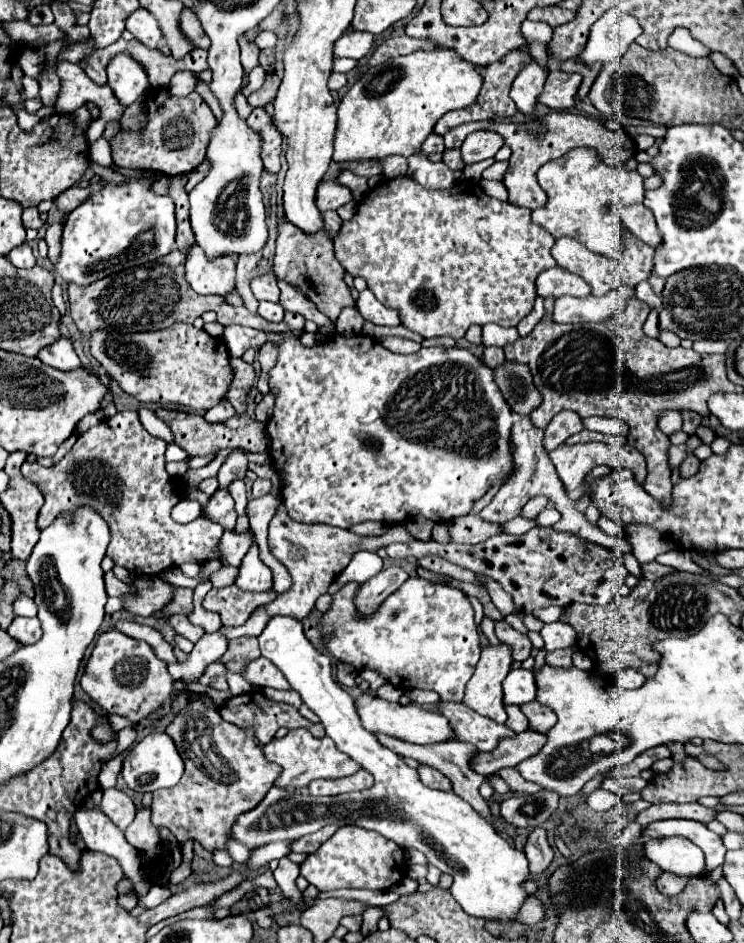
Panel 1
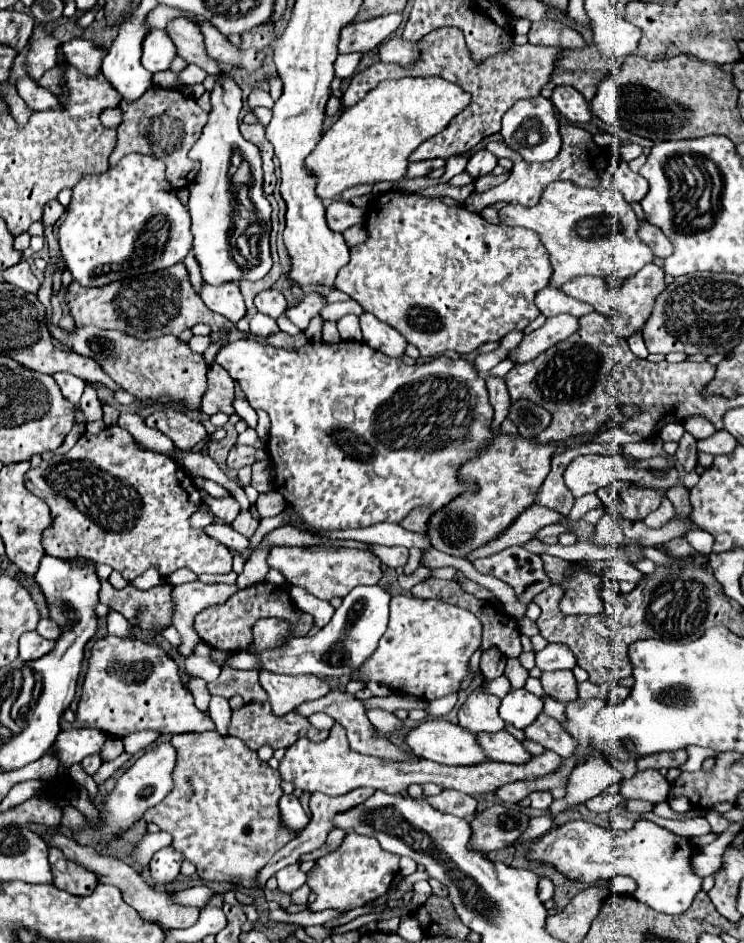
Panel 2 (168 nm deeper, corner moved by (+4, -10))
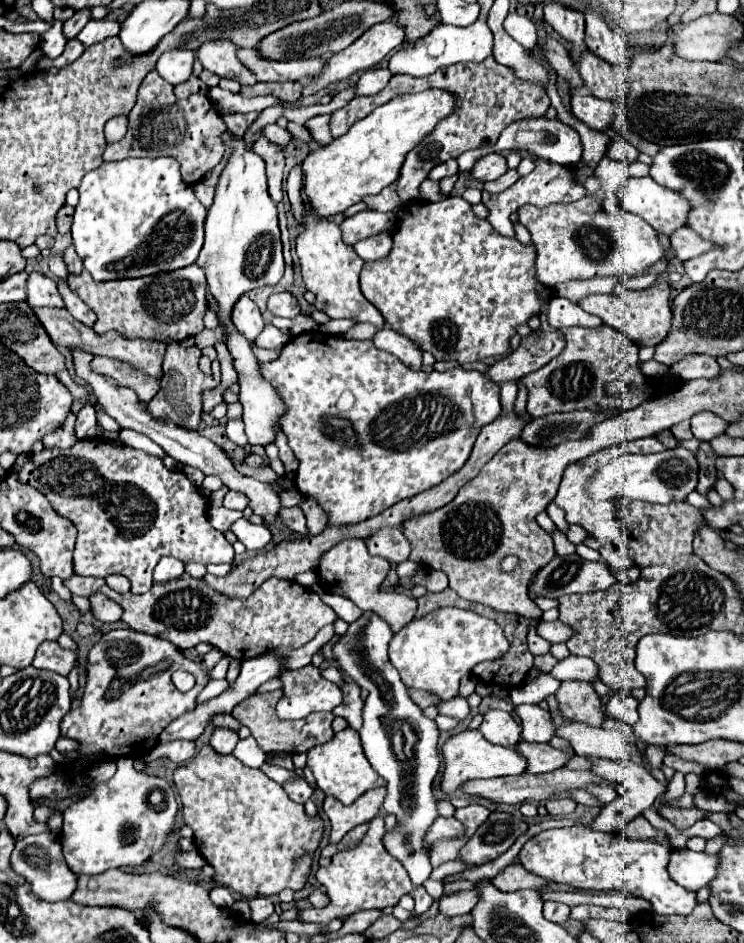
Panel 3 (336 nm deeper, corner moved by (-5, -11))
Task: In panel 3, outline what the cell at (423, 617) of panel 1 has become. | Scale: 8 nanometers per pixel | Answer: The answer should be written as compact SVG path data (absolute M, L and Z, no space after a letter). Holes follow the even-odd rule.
M440 608L400 628L390 642L388 654L392 666L400 672L400 678L406 686L426 690L442 700L450 700L458 696L462 676L470 674L478 662L496 660L506 650L508 640L496 622L472 610Z

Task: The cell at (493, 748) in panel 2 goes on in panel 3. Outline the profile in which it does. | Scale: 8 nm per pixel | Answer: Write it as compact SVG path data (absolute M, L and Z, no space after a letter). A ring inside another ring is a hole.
M520 740L514 750L526 758L526 772L530 774L546 774L546 772L554 772L556 768L562 768L568 762L568 754L560 752L556 748L552 748L550 744L532 744L526 740Z

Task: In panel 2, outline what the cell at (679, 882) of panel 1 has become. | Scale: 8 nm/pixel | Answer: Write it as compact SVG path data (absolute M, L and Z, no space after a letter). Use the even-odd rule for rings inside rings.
M639 819L629 831L615 831L593 825L589 821L569 821L561 827L553 827L527 851L527 859L539 865L551 865L571 881L595 883L613 881L615 877L633 877L637 889L633 897L643 901L659 913L683 913L701 891L703 879L693 875L691 855L693 845L667 829Z

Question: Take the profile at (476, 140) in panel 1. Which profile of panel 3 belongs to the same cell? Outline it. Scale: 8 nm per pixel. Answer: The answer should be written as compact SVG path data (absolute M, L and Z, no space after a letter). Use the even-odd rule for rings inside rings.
M488 154L488 156L482 156L474 164L472 176L482 180L482 182L488 182L488 180L500 178L506 170L508 170L508 164L506 164L506 158L502 154Z

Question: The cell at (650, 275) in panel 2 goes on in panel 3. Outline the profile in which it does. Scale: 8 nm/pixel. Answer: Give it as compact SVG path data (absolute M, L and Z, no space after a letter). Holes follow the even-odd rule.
M658 278L650 288L646 290L626 290L620 296L616 294L590 294L580 300L580 306L602 318L604 324L614 326L620 330L630 342L636 342L638 346L658 346L662 338L670 332L672 326L672 314L670 314L670 286Z

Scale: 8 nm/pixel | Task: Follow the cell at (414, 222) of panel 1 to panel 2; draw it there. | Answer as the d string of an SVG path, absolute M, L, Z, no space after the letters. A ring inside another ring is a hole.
M391 191L391 193L381 195L379 199L373 201L373 209L375 209L375 221L369 221L369 213L367 213L367 221L365 221L369 239L363 245L357 245L355 249L351 249L351 261L339 271L339 275L335 279L335 287L339 291L347 293L351 299L355 299L367 313L373 313L377 319L381 319L387 325L391 325L393 329L397 329L411 345L415 345L419 349L421 357L439 357L449 349L457 351L459 355L471 353L471 351L479 349L483 343L501 341L511 331L523 331L539 315L539 309L535 307L533 299L539 289L549 285L553 269L549 265L549 257L547 257L547 251L543 249L543 243L539 241L537 233L533 233L531 229L491 225L481 215L471 213L465 207L449 207L439 199L429 199L429 197L421 197L419 193L405 193L405 191Z

